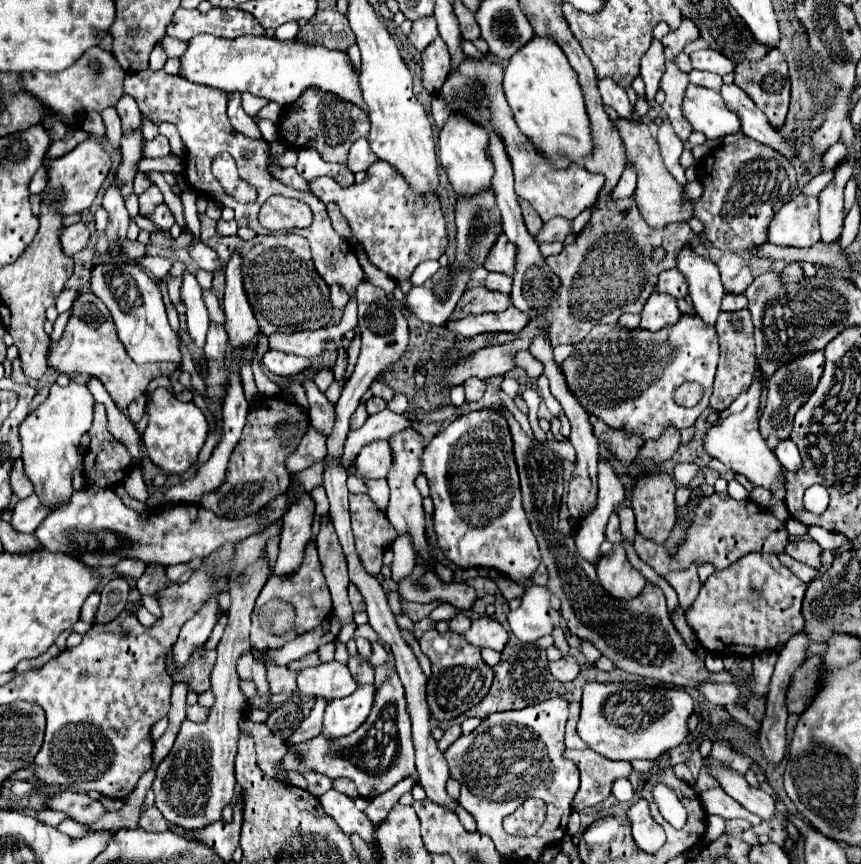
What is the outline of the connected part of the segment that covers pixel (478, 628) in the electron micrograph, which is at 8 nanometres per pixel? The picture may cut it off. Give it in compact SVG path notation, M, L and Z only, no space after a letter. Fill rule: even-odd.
M487 616L473 620L471 628L463 636L467 638L469 644L477 648L493 648L497 652L501 652L509 640L507 630L497 620Z

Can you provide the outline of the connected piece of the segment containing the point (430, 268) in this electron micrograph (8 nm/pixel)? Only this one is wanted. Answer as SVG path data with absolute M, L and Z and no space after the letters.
M423 262L423 264L417 266L415 272L411 274L411 284L413 284L413 286L419 286L421 282L429 280L437 270L439 270L439 262Z

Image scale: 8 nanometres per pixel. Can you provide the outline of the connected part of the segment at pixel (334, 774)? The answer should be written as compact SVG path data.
M393 672L391 676L385 678L385 682L377 692L377 700L375 700L375 708L371 710L371 716L353 734L335 740L329 740L325 736L315 736L307 742L287 744L289 752L291 746L295 746L295 752L301 756L301 764L297 770L299 774L319 772L333 780L349 778L355 782L357 792L363 798L375 798L381 792L387 792L397 782L411 776L415 770L411 720L407 716L405 692L399 674Z

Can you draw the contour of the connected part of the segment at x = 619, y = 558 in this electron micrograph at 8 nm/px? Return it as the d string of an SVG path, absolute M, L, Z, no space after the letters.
M613 544L611 552L605 554L597 564L599 582L615 598L635 598L647 580L629 564L623 544Z

